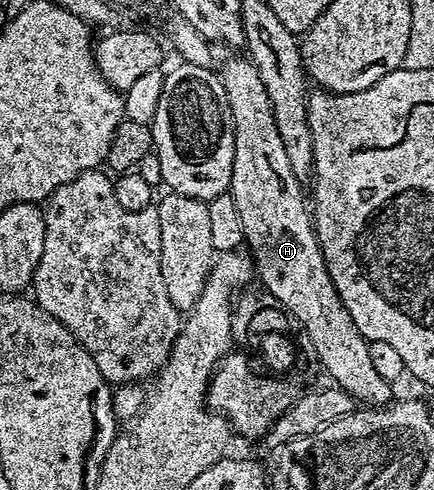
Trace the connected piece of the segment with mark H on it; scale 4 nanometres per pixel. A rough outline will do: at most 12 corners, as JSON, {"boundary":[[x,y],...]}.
{"boundary":[[251,59],[219,68],[255,274],[335,386],[393,402]]}

